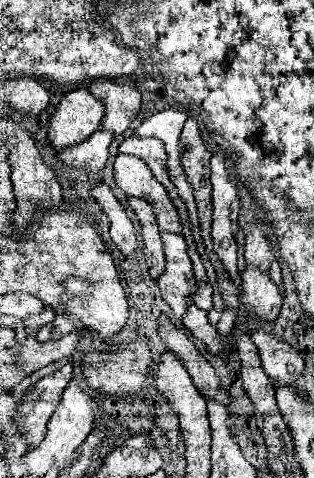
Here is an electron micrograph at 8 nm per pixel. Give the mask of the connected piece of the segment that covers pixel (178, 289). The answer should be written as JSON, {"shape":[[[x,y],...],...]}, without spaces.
{"shape":[[[162,234],[164,252],[166,252],[166,270],[158,278],[162,298],[174,310],[174,316],[180,320],[184,312],[194,304],[192,296],[196,294],[196,280],[192,272],[192,262],[188,256],[188,244],[180,234]]]}

